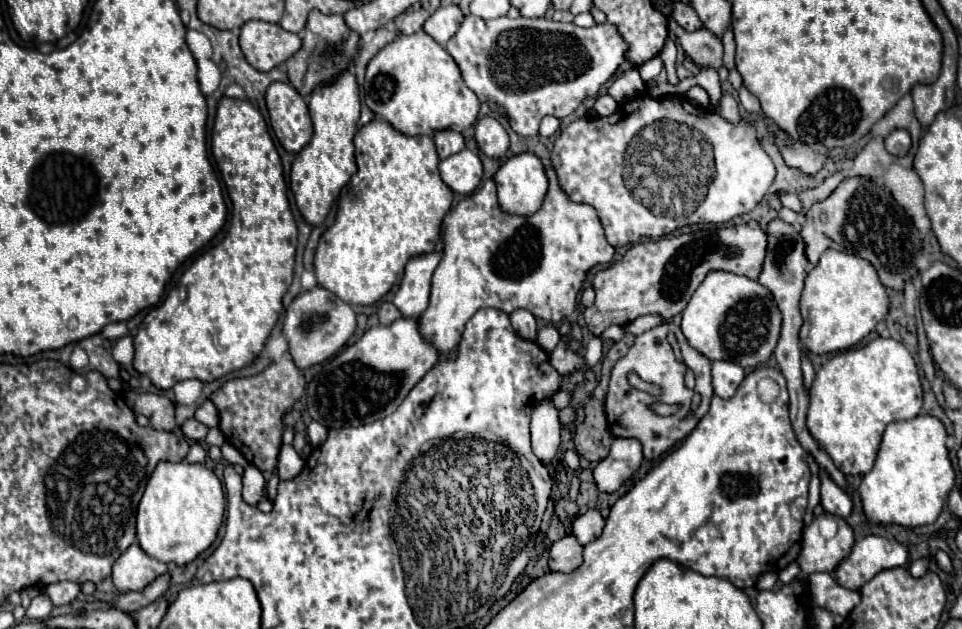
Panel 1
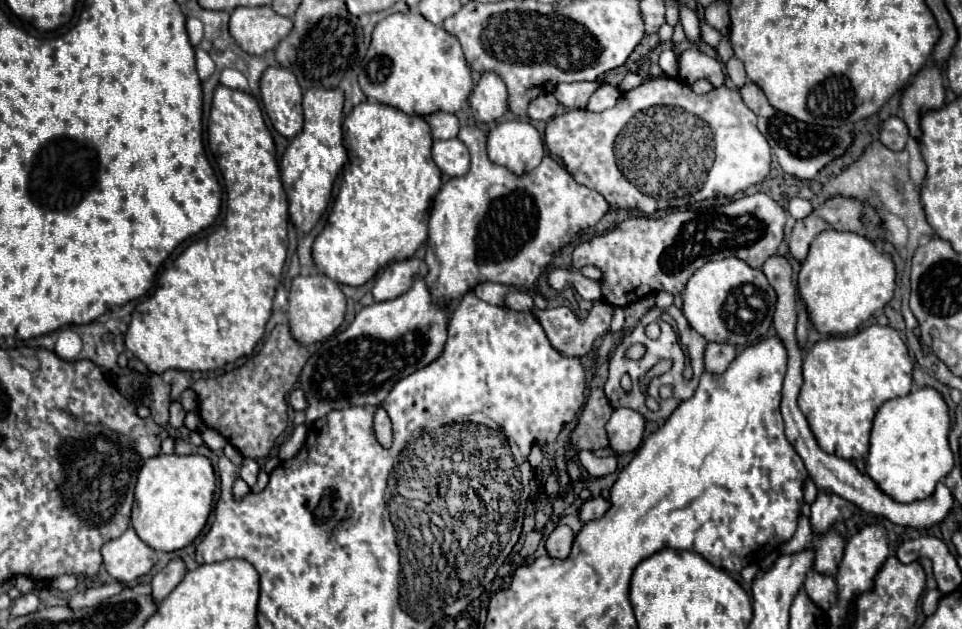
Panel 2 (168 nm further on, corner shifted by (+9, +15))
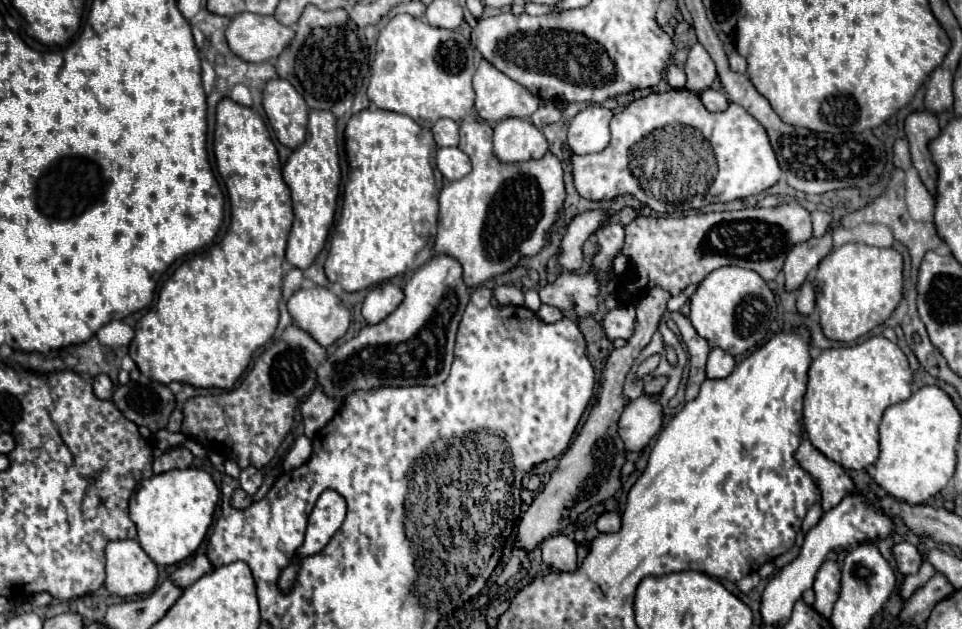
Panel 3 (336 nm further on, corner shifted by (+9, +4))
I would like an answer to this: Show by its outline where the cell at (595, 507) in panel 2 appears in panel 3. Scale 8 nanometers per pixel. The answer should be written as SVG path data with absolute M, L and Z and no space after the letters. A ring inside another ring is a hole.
M605 512L595 522L599 532L617 532L621 528L621 516L617 512Z

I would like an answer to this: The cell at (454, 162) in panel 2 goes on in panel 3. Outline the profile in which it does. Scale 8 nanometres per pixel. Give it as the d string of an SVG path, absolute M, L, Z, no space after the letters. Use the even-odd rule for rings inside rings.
M439 148L437 150L437 168L445 176L445 180L459 180L471 172L471 162L465 152L459 148Z

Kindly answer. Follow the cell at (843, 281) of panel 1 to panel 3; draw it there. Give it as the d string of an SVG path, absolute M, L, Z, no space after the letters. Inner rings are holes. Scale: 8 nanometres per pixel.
M843 244L819 262L813 288L817 296L819 324L825 338L853 342L883 324L901 302L903 258L893 248Z

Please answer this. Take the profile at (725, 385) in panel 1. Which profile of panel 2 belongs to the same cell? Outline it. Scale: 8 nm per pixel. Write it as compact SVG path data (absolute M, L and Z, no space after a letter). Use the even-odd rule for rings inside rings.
M707 343L705 369L709 373L723 373L735 359L735 347L729 343Z

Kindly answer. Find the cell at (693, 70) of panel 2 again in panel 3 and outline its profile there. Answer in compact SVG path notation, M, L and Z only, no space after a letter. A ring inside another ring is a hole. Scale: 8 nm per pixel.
M693 44L685 62L685 74L687 74L687 84L685 88L699 94L701 90L711 88L711 84L717 78L715 62L707 54L707 50L701 44Z

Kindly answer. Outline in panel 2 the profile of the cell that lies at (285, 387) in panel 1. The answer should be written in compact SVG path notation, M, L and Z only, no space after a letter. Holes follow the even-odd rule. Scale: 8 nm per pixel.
M277 325L269 333L261 353L249 359L243 367L227 371L219 377L199 379L189 387L197 395L197 413L201 421L209 429L221 433L233 447L241 451L243 457L267 457L275 445L275 439L287 427L285 397L297 383L309 355L309 349L291 335L289 325Z

